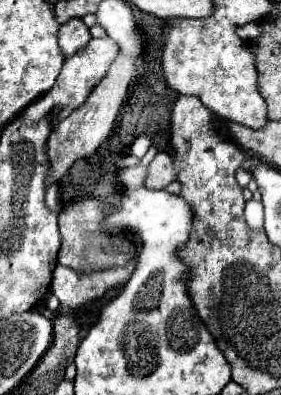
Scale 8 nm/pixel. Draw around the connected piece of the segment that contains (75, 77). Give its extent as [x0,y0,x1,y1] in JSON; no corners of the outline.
[21,37,119,123]

